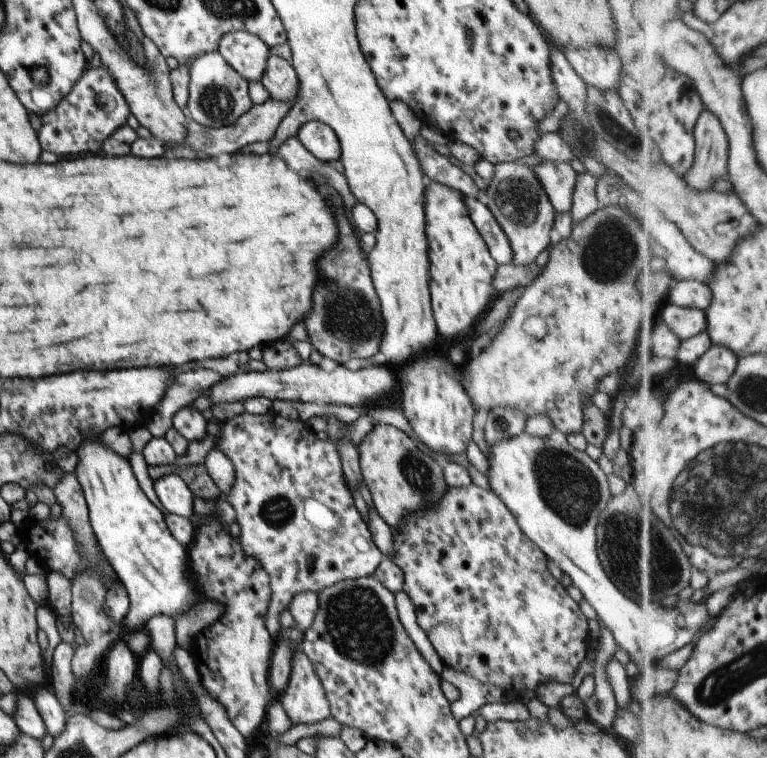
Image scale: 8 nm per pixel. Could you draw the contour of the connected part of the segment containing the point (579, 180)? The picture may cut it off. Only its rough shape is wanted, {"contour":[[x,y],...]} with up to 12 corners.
{"contour":[[576,173],[569,212],[583,220],[598,208],[595,176]]}

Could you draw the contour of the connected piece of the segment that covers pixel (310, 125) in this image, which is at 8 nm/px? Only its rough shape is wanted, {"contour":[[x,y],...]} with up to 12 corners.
{"contour":[[321,121],[299,126],[296,138],[317,160],[340,158],[339,142]]}

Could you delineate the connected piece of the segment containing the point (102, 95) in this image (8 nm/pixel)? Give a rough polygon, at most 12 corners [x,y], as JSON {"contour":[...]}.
{"contour":[[87,64],[41,114],[57,156],[97,154],[131,112],[109,68]]}

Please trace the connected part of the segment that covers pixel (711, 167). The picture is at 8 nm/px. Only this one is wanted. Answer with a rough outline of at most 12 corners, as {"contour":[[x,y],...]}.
{"contour":[[705,109],[696,129],[696,164],[686,181],[715,190],[727,177],[731,144],[724,124]]}

